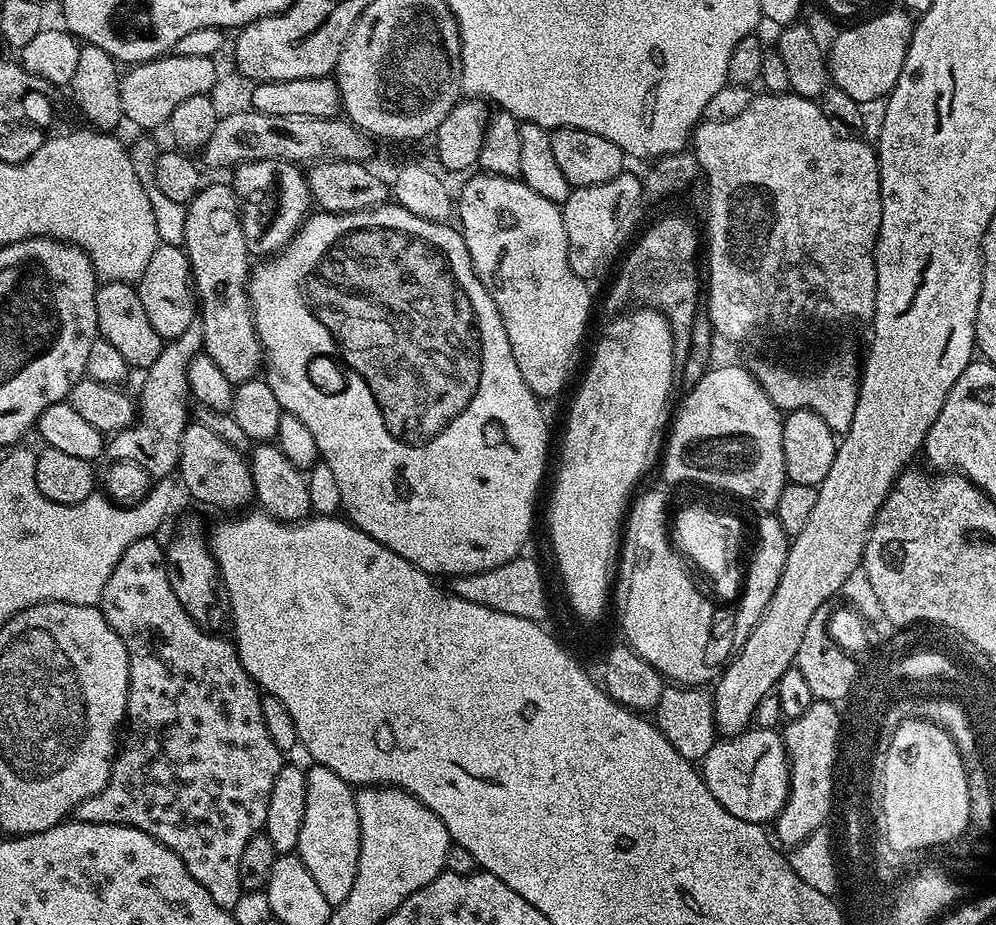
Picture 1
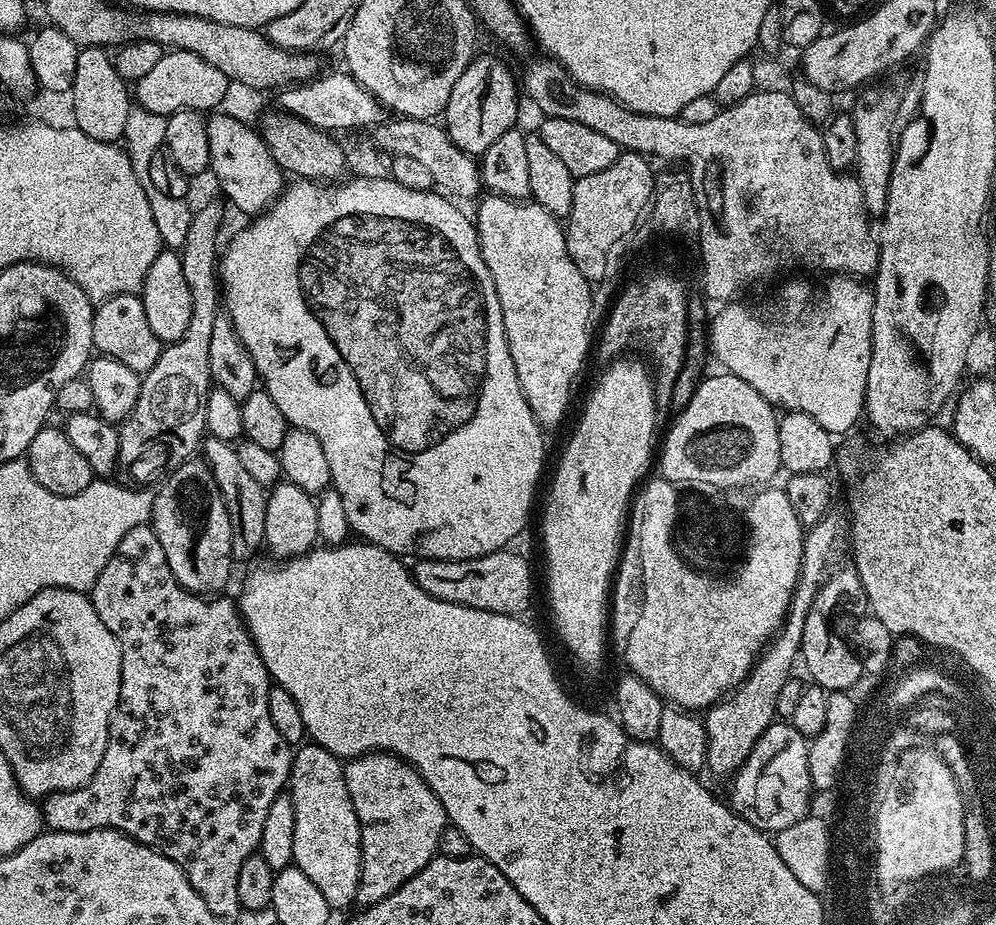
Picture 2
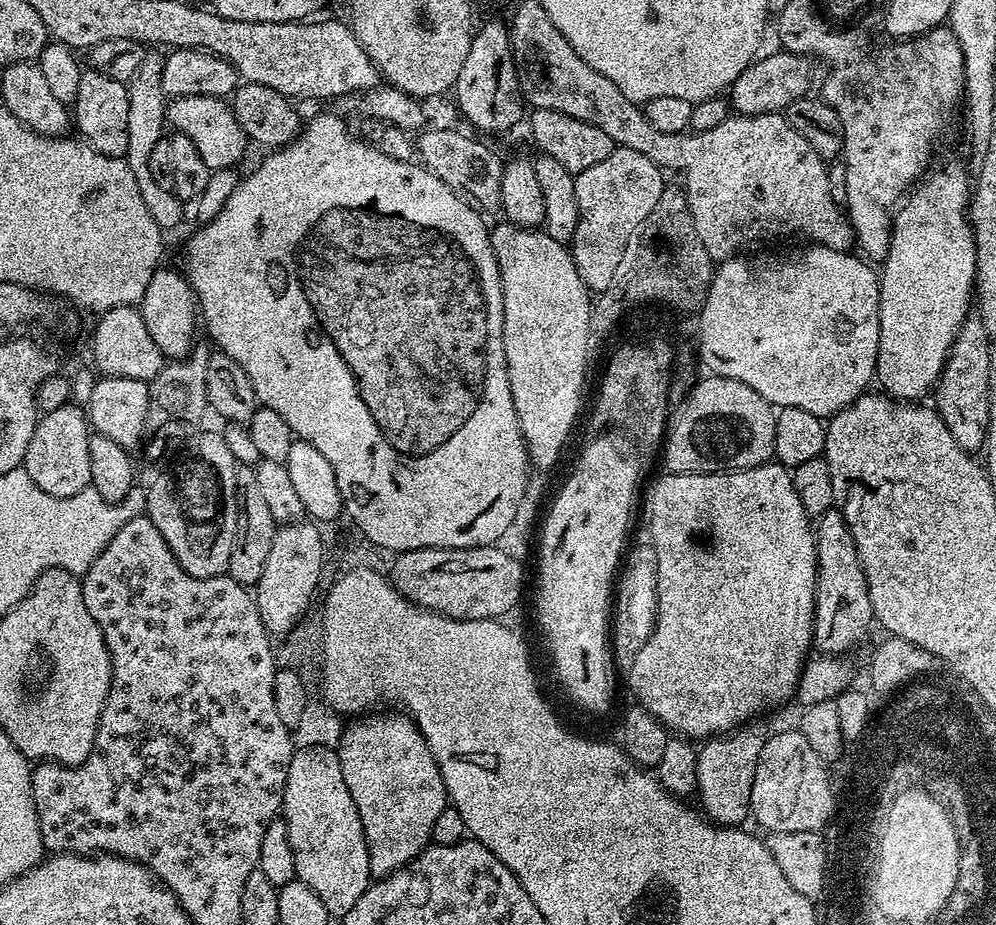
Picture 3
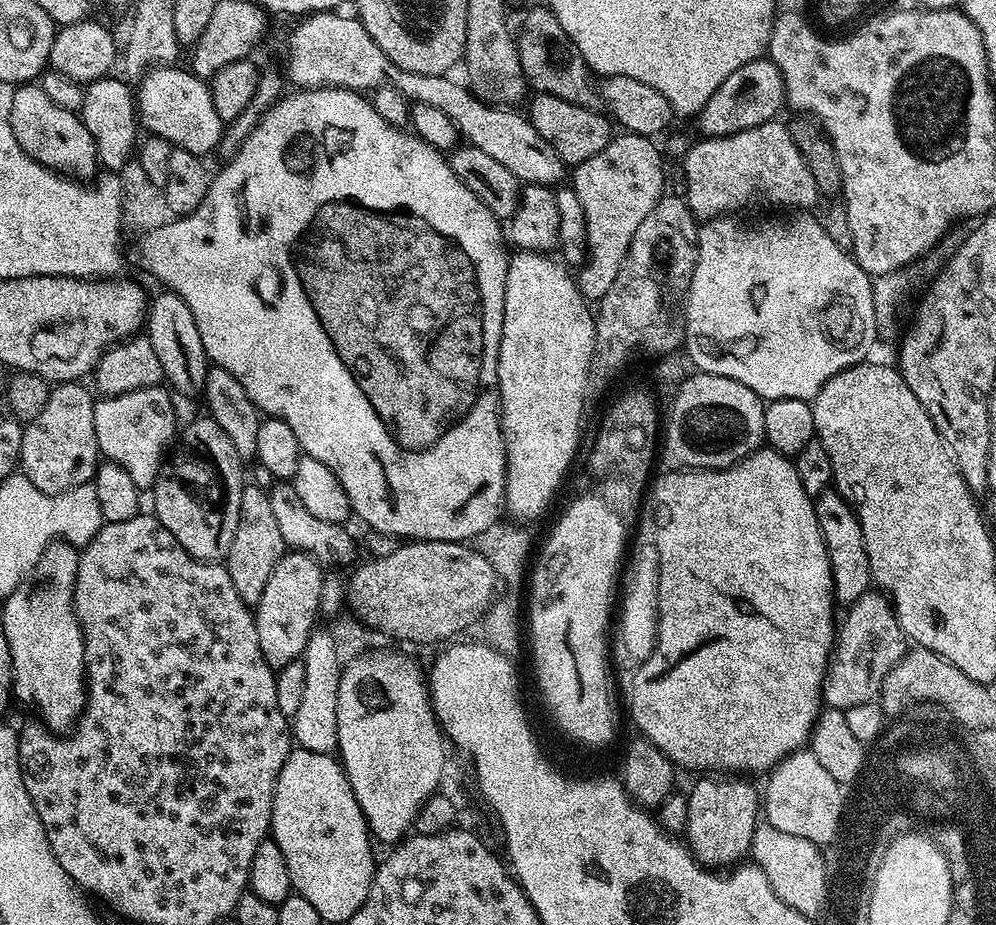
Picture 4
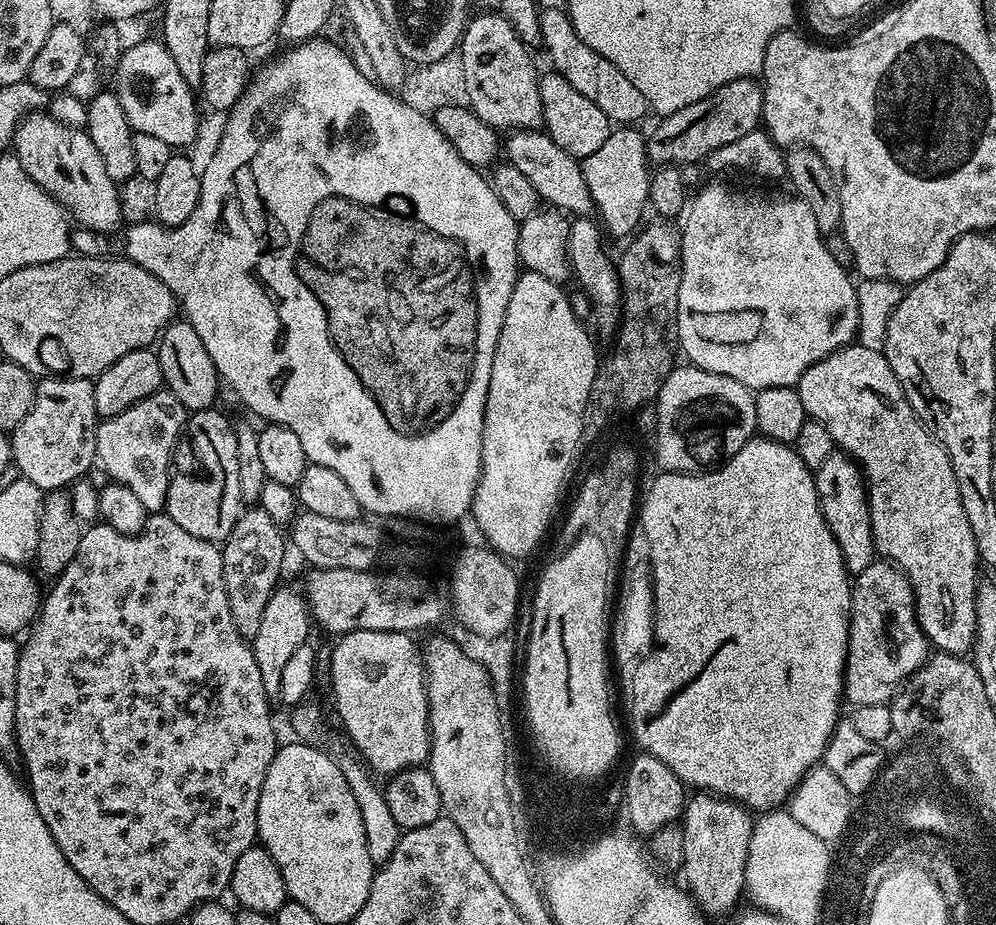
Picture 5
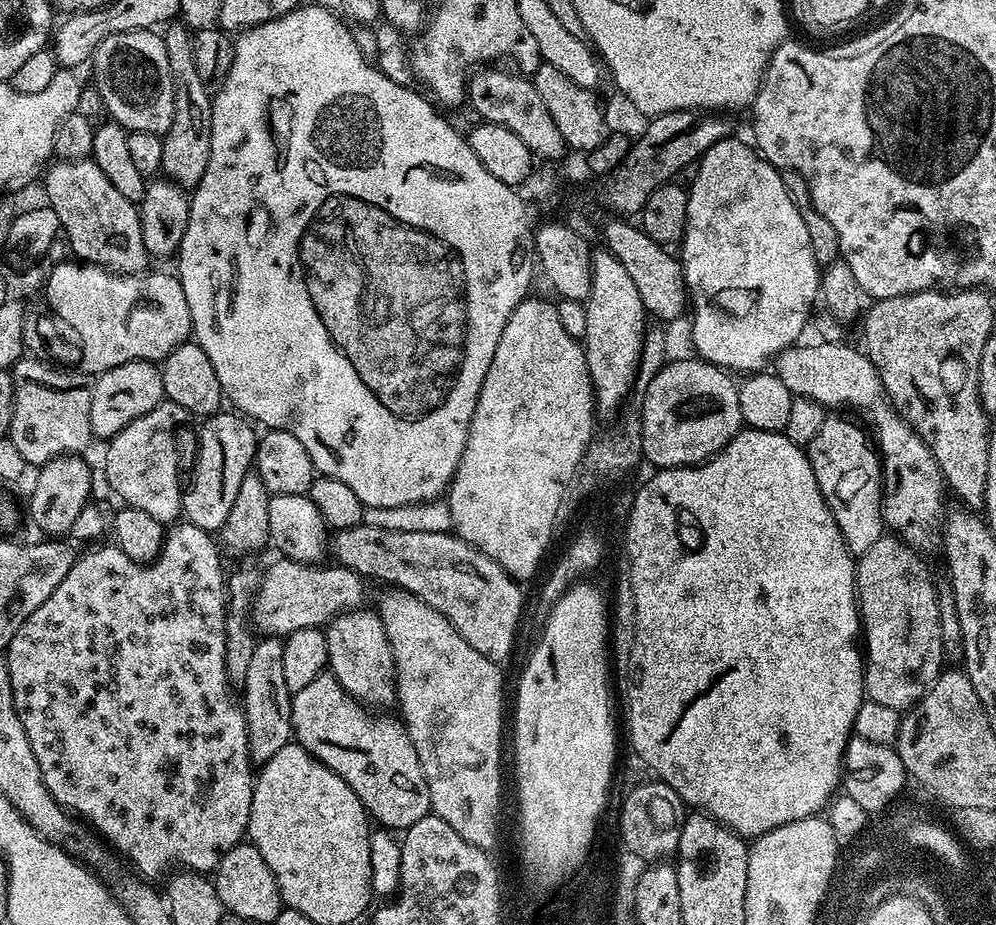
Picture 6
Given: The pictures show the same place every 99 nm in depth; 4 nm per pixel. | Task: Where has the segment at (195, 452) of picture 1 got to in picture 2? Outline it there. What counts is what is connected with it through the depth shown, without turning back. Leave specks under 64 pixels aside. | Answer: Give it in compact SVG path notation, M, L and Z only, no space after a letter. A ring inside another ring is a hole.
M208 436L202 444L202 456L209 470L214 474L214 482L218 486L218 490L226 502L226 510L230 514L232 559L236 562L248 560L259 548L265 547L268 492L258 482L254 482L254 477L242 466L235 447L229 441Z

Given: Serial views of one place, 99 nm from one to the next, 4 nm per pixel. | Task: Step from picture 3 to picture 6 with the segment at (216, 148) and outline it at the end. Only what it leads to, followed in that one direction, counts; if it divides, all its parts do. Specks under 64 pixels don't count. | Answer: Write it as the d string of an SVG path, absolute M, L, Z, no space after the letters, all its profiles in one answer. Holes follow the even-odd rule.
M137 26L124 33L102 38L90 59L92 80L100 95L103 111L129 132L146 130L160 136L174 122L174 82L166 54L164 37L159 31Z

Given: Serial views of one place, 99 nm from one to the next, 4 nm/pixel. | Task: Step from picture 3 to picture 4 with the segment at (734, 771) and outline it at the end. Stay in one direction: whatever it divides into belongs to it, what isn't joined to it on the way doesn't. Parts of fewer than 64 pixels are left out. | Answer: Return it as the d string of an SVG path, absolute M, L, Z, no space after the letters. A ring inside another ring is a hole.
M704 774L693 786L688 797L688 827L686 829L686 843L692 849L692 855L701 864L713 869L720 870L725 866L732 866L740 859L747 857L752 850L754 830L762 816L762 796L751 784L751 779L741 778L736 774Z

